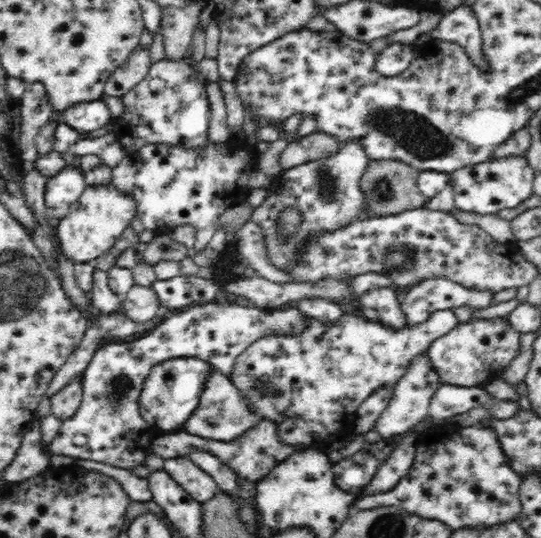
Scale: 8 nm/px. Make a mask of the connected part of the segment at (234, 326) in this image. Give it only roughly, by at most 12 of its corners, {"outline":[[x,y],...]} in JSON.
{"outline":[[194,304],[132,342],[102,342],[49,453],[129,469],[156,433],[153,366],[222,374],[256,339],[296,336],[298,307]]}

